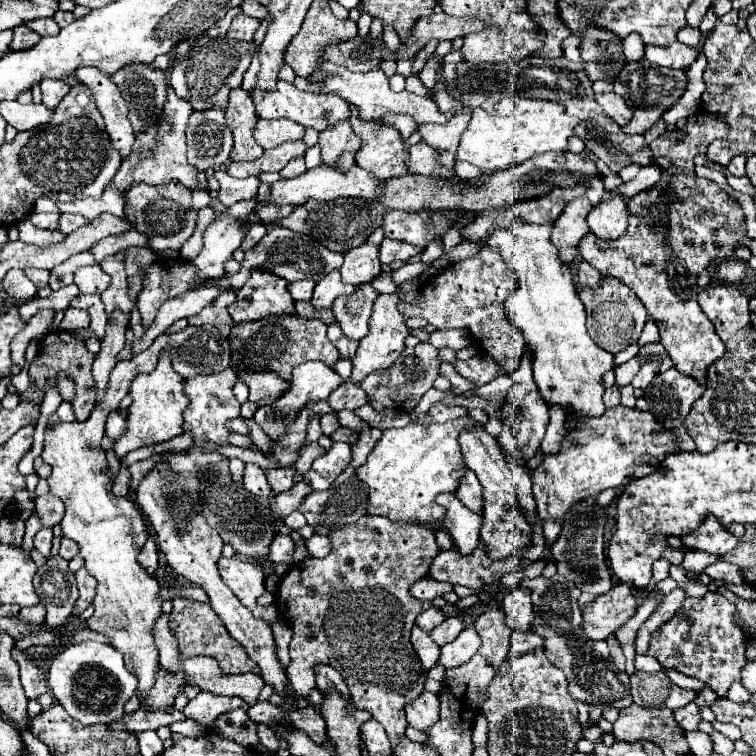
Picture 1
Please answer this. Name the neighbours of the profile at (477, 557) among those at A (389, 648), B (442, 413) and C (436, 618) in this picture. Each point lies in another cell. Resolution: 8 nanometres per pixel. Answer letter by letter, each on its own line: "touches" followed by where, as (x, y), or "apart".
A: touches (431, 563)
B: apart
C: apart

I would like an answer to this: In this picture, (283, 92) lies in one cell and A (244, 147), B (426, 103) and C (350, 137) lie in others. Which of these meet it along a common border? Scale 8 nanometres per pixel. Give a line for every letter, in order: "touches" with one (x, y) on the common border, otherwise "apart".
A: touches (254, 104)
B: touches (339, 94)
C: touches (334, 124)

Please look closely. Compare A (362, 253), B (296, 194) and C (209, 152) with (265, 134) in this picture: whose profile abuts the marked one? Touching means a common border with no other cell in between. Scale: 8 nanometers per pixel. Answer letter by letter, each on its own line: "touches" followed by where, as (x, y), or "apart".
A: apart
B: apart
C: apart

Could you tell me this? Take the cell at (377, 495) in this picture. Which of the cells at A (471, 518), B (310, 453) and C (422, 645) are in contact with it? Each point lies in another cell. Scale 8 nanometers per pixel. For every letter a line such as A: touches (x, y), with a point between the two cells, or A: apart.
A: touches (443, 505)
B: apart
C: apart

